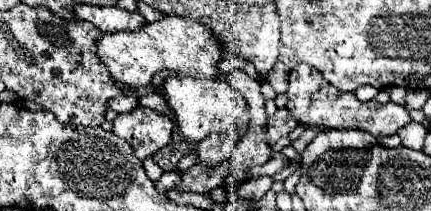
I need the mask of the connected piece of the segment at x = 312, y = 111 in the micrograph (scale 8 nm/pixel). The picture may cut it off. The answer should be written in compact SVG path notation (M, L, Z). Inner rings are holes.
M296 65L290 73L290 85L286 91L288 97L288 105L286 109L290 111L290 115L306 125L306 127L322 127L322 129L360 129L370 133L372 137L388 137L394 135L400 127L404 127L406 123L410 123L410 115L406 111L404 105L396 105L396 103L378 103L376 99L372 101L358 101L354 93L342 93L336 91L336 87L332 87L332 83L328 83L324 79L324 75L320 75L320 71L316 71L310 65Z

